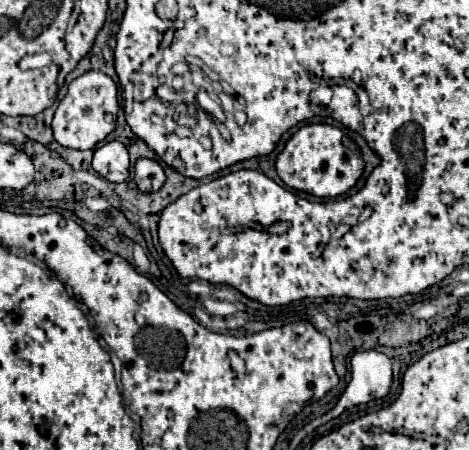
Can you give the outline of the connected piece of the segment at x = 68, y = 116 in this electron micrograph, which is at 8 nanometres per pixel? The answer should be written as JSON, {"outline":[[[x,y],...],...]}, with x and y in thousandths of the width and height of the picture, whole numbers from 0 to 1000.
{"outline":[[[203,156],[181,160],[177,169],[160,173],[147,187],[143,213],[126,227],[117,244],[113,276],[109,276],[113,307],[134,329],[156,329],[156,333],[203,329],[211,316],[224,311],[228,298],[241,293],[249,244],[254,244],[254,227],[249,227],[245,182],[220,160],[203,160]]]}

